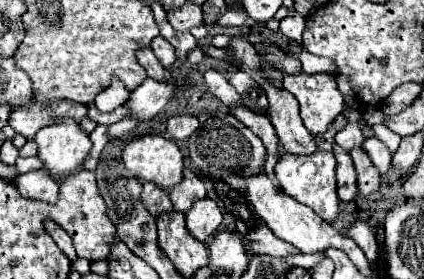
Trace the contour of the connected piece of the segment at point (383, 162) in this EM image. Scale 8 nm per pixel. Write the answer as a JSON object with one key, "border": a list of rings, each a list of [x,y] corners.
{"border":[[[369,137],[363,141],[361,147],[369,153],[369,157],[375,163],[375,167],[379,169],[379,173],[387,173],[391,169],[391,151],[387,149],[387,145],[383,141],[379,141],[377,137]]]}

